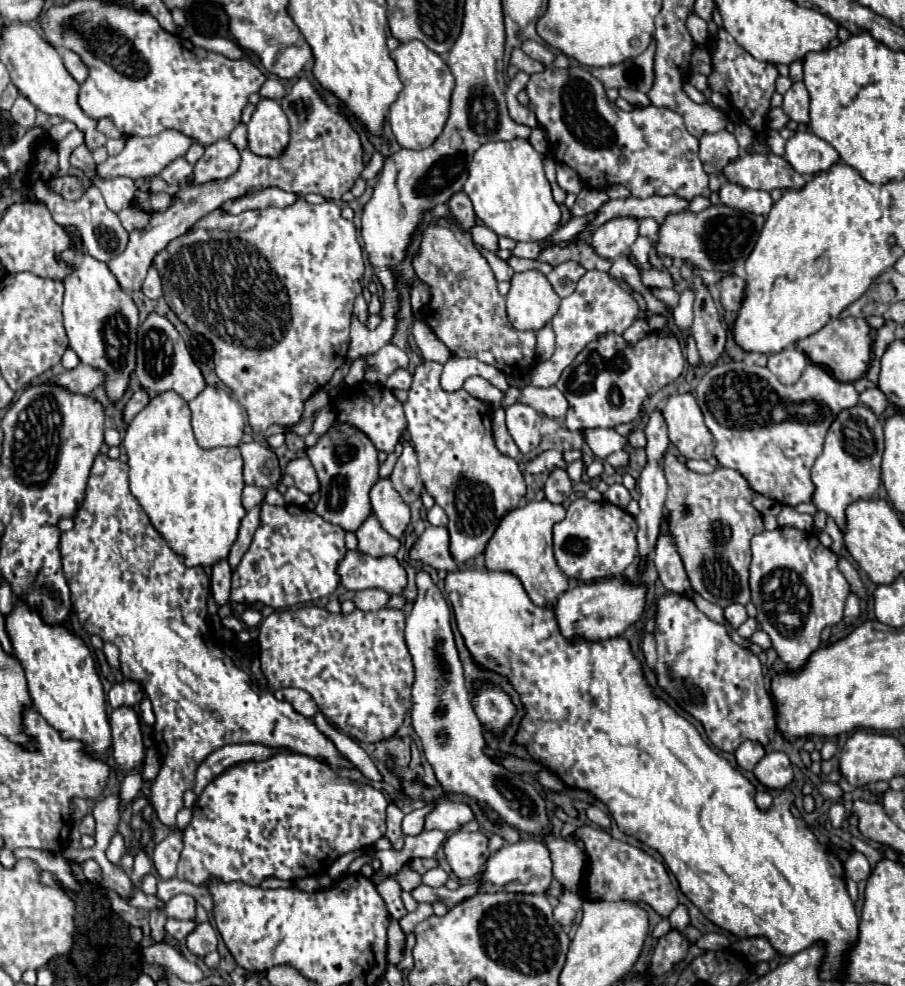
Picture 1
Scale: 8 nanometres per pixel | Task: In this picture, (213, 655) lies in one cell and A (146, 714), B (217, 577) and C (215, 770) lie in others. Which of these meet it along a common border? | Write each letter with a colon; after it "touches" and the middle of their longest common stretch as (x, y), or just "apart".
A: touches (152, 706)
B: touches (209, 584)
C: touches (234, 743)

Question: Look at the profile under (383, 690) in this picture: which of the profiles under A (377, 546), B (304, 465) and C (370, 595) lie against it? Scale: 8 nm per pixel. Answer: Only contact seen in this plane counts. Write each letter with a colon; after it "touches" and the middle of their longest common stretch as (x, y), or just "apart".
A: apart
B: apart
C: touches (370, 610)

